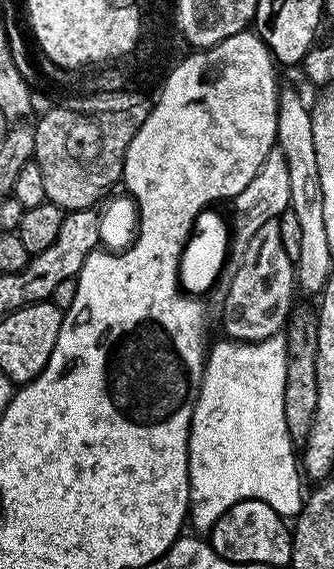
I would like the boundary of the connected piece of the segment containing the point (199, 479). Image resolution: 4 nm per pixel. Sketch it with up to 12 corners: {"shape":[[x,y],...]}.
{"shape":[[284,335],[212,341],[189,427],[192,531],[301,513]]}

